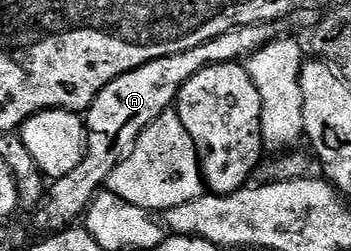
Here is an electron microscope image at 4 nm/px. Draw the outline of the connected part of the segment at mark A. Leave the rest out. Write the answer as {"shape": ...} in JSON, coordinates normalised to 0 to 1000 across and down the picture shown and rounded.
{"shape":[[[781,88],[678,104],[561,191],[402,255],[402,271],[379,271],[379,287],[356,287],[333,303],[333,319],[299,335],[299,351],[276,367],[265,414],[242,446],[248,590],[236,602],[236,645],[219,653],[197,701],[154,713],[142,729],[123,801],[97,841],[123,924],[194,912],[245,857],[274,773],[308,737],[322,669],[333,669],[339,641],[362,625],[413,510],[425,510],[447,462],[501,418],[516,351],[553,295],[598,263],[712,231],[741,191],[783,163],[783,116],[789,104]]]}

